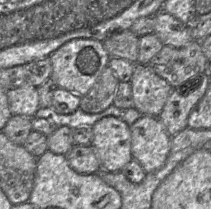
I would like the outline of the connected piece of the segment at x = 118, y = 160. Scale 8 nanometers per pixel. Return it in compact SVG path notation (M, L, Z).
M107 116L92 126L93 147L103 170L120 172L133 160L130 126L121 118Z

